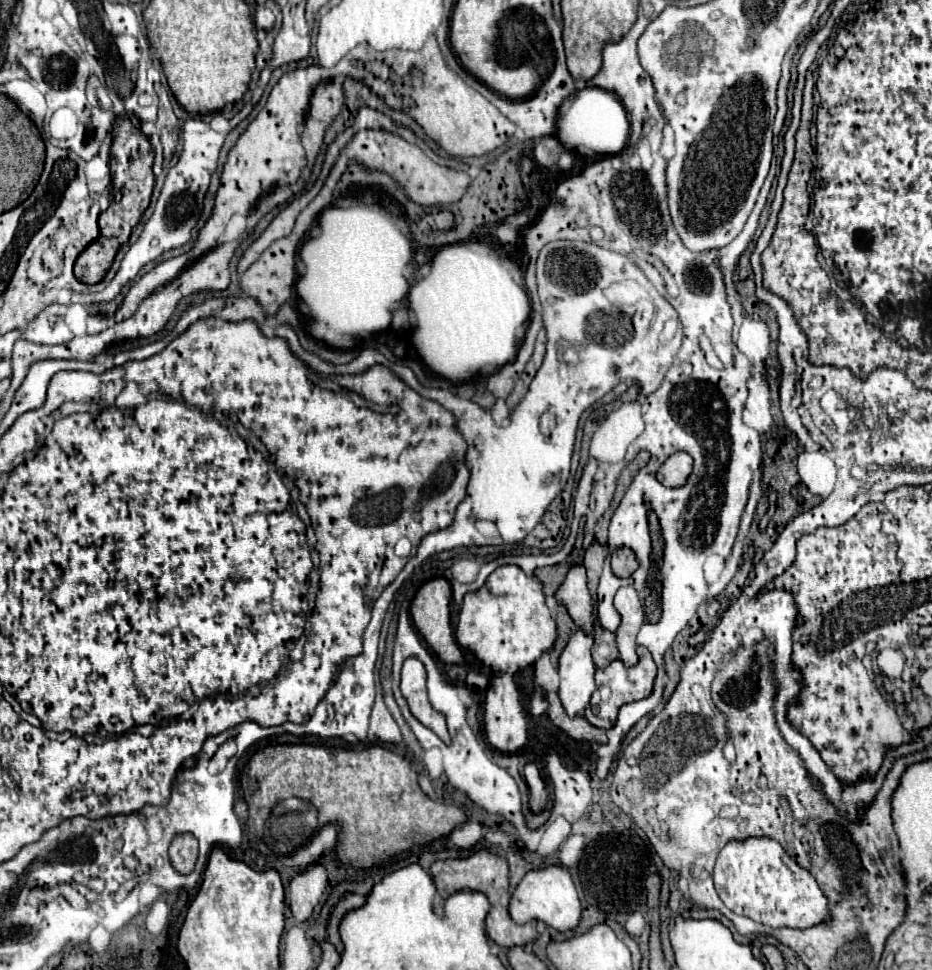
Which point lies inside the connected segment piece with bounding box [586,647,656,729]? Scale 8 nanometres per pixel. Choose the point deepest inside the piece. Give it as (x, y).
(617, 685)

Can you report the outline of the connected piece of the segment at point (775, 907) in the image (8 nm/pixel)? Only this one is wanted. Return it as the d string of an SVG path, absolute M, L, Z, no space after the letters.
M772 837L734 839L720 851L714 885L728 909L770 927L808 929L830 921L830 905L814 877L802 869Z

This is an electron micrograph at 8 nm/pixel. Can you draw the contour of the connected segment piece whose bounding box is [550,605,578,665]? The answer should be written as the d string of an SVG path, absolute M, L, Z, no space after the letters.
M562 605L556 607L556 623L558 623L558 639L556 639L556 643L554 643L552 651L550 651L550 659L552 659L554 665L556 665L562 649L564 649L564 645L568 643L570 635L572 635L574 631L578 631L578 627L574 625L574 621L570 619L568 611L566 611Z

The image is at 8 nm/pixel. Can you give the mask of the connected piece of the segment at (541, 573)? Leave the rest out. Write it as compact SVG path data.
M560 563L560 565L552 565L552 567L540 567L540 569L534 571L534 575L542 581L544 593L550 597L550 595L554 595L556 589L562 585L568 569L570 569L568 563Z

